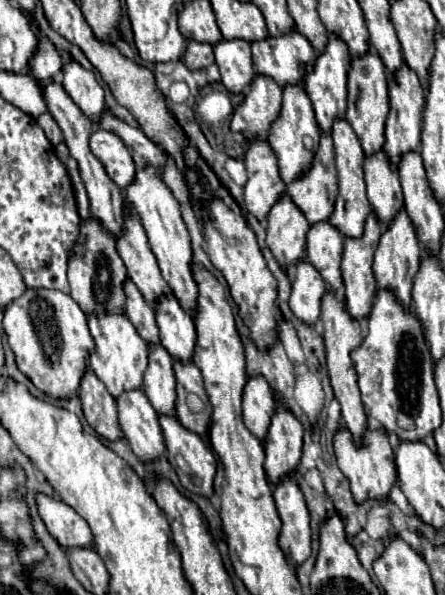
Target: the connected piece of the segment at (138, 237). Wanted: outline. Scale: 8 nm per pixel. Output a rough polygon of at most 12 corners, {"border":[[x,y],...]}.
{"border":[[136,214],[118,252],[148,304],[170,294]]}

